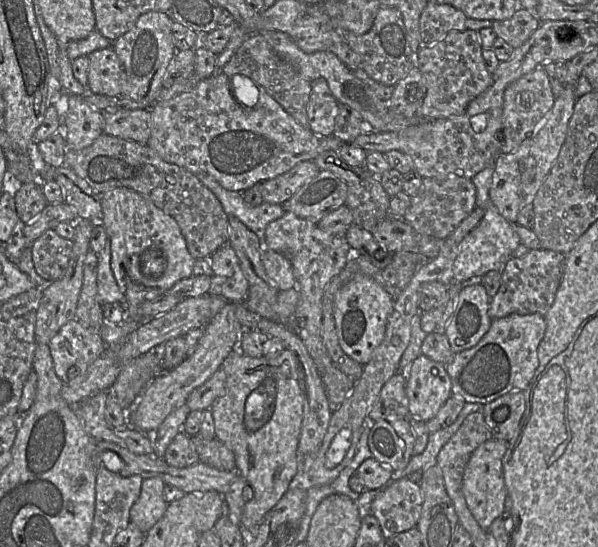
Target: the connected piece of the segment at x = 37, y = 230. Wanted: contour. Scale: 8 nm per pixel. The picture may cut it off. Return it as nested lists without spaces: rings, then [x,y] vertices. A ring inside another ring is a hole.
[[[66,203],[48,204],[43,211],[27,222],[24,227],[24,236],[28,242],[33,242],[47,230],[63,222],[75,222],[79,219],[76,209]]]

